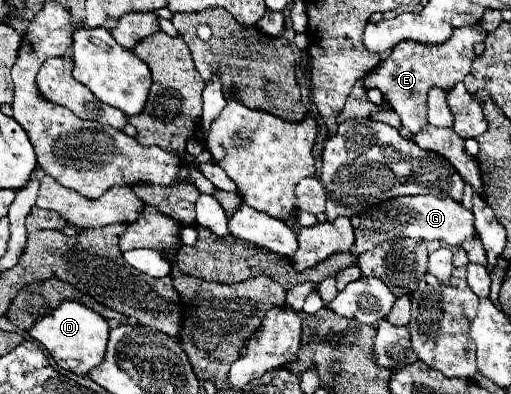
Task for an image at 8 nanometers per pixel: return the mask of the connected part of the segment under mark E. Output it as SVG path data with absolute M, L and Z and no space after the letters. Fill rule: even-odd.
M480 25L472 27L460 27L444 45L420 45L418 41L402 41L392 49L392 55L384 61L378 63L372 73L364 77L364 89L378 89L386 103L400 115L402 127L410 133L418 133L426 123L426 95L432 87L440 87L444 91L452 89L452 85L462 81L468 71L472 61L476 59L474 45L478 41L486 39L486 31ZM448 77L448 79L446 79Z

